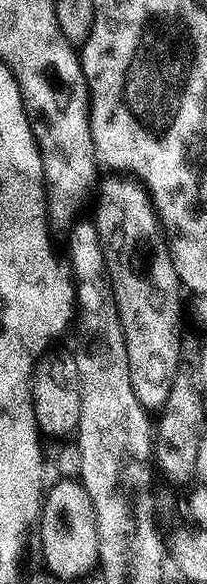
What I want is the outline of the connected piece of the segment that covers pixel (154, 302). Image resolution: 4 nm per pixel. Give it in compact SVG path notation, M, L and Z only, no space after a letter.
M106 175L97 182L98 202L94 205L92 220L98 234L106 270L110 276L110 286L116 299L118 321L122 324L122 334L128 357L128 379L136 399L147 411L161 410L168 399L168 391L174 378L179 376L178 360L182 357L182 341L178 338L178 289L180 282L176 267L170 258L170 247L166 244L166 234L159 221L154 205L146 193L141 181L129 175Z

